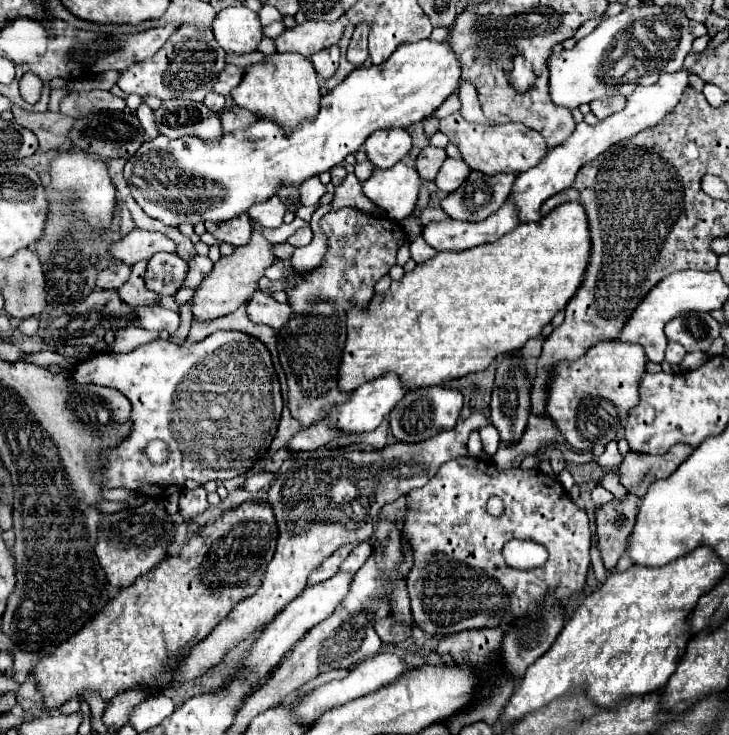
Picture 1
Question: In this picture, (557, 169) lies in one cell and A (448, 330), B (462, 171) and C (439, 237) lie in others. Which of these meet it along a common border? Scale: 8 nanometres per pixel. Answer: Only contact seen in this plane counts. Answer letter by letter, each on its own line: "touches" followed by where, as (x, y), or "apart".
A: touches (532, 221)
B: apart
C: touches (516, 208)

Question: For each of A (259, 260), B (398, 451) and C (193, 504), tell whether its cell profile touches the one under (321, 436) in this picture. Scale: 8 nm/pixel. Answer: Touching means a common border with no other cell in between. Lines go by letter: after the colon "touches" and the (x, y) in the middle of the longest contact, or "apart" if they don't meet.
A: apart
B: touches (307, 450)
C: apart

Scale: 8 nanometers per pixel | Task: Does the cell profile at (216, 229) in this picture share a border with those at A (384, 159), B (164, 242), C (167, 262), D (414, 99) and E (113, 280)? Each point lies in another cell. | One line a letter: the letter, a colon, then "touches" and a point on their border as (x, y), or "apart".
A: apart
B: apart
C: apart
D: touches (225, 220)
E: apart

